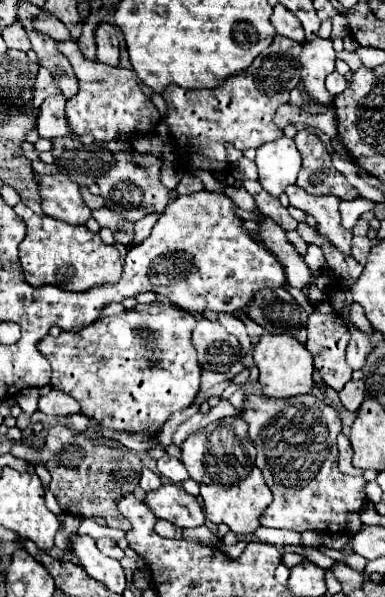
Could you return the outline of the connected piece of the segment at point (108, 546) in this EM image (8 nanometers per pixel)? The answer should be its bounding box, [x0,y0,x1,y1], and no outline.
[96,537,124,559]

